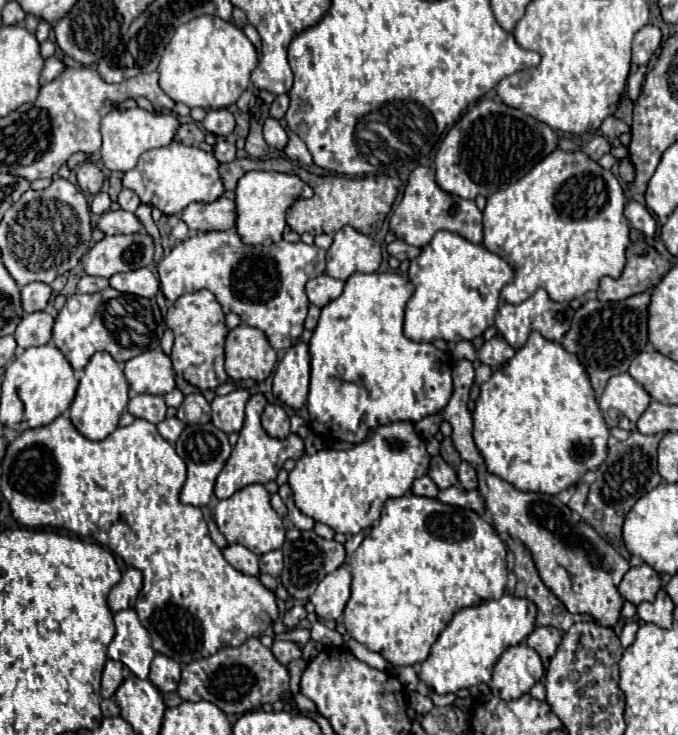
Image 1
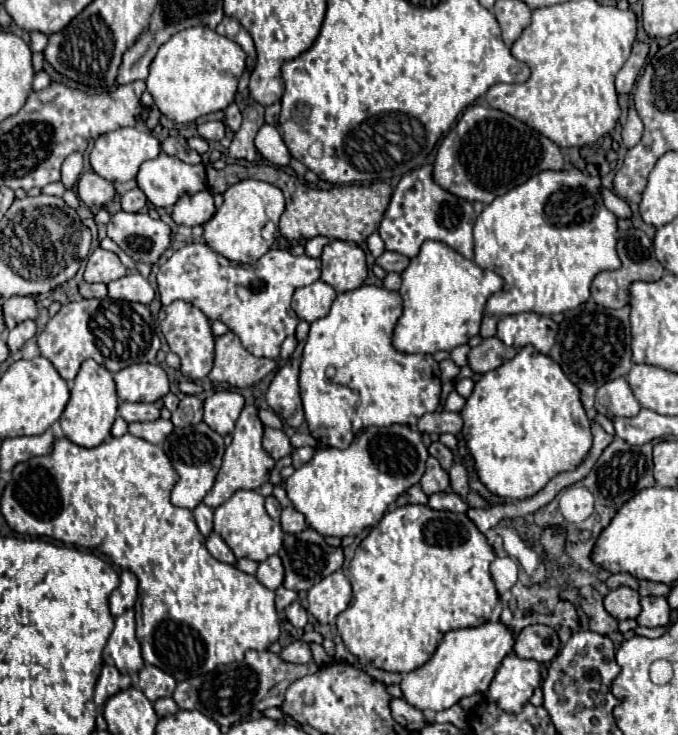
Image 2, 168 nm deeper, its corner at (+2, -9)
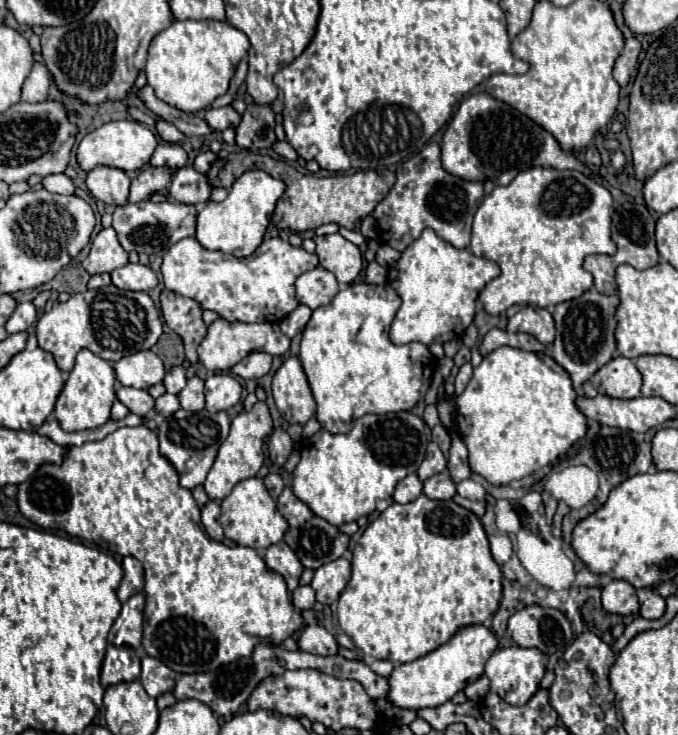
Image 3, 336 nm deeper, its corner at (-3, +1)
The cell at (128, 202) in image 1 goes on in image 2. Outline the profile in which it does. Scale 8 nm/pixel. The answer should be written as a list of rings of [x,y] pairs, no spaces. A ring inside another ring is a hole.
[[[137,187],[121,195],[121,209],[123,209],[123,211],[127,211],[127,213],[137,213],[137,211],[141,211],[141,209],[145,209],[145,207],[147,207],[147,199],[145,199],[145,195],[143,195]]]

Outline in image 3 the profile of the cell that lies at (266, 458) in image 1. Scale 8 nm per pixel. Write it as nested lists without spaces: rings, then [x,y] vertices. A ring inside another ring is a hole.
[[[258,401],[250,413],[242,413],[242,415],[236,415],[232,419],[230,435],[220,445],[216,461],[214,461],[210,473],[204,481],[204,489],[206,489],[210,499],[222,501],[238,481],[254,477],[258,473],[258,469],[262,467],[262,459],[264,459],[262,445],[264,445],[264,439],[270,437],[270,433],[272,433],[272,419],[268,415],[268,407],[264,401]]]

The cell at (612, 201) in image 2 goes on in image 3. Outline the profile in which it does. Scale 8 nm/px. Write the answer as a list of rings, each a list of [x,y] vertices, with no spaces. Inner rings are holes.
[[[472,93],[460,103],[442,137],[442,165],[448,173],[466,181],[490,179],[496,185],[508,185],[520,171],[532,165],[546,169],[578,169],[590,175],[590,169],[574,155],[562,151],[548,131],[488,93]]]

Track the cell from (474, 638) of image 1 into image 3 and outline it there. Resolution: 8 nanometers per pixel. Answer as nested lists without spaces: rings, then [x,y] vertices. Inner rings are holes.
[[[484,625],[462,627],[448,643],[440,645],[438,649],[426,653],[416,661],[394,667],[394,671],[388,677],[390,689],[386,699],[400,709],[414,709],[414,711],[426,707],[438,707],[450,701],[458,691],[462,691],[468,683],[474,683],[484,673],[484,663],[496,651],[496,643],[498,639]]]

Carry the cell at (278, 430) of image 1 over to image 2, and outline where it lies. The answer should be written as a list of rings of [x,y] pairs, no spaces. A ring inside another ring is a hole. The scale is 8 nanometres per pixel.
[[[265,427],[265,435],[263,435],[263,447],[265,451],[275,459],[279,461],[281,457],[287,457],[291,453],[291,443],[289,443],[289,437],[279,431],[279,429],[273,429],[273,427]]]

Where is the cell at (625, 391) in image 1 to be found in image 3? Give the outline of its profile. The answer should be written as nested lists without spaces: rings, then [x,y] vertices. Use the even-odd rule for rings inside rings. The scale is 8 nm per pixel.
[[[616,355],[592,375],[592,385],[600,395],[616,399],[634,399],[640,395],[642,375],[632,359]]]

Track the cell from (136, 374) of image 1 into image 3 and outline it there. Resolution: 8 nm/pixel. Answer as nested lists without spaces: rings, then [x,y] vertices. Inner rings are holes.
[[[138,351],[122,357],[114,363],[114,371],[122,385],[136,389],[150,389],[152,385],[160,383],[166,373],[160,357],[152,351]]]

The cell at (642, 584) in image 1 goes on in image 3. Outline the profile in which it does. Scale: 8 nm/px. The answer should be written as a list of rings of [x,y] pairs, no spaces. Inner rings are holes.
[[[612,579],[604,589],[602,589],[602,607],[606,613],[616,613],[616,615],[636,615],[640,605],[636,597],[636,589],[622,579]]]

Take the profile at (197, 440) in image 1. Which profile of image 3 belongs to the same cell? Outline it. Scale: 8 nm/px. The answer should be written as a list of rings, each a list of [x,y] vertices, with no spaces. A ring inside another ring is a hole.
[[[178,409],[174,415],[160,421],[160,427],[158,427],[160,453],[176,469],[182,487],[194,489],[196,485],[204,483],[222,441],[228,437],[228,431],[230,431],[230,417],[224,411],[210,413],[202,409],[202,411],[190,413],[190,411]]]

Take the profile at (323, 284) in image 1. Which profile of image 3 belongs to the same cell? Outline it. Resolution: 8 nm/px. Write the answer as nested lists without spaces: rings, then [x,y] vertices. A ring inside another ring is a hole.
[[[322,267],[306,271],[296,279],[296,299],[310,309],[330,303],[338,291],[340,285],[336,277]]]

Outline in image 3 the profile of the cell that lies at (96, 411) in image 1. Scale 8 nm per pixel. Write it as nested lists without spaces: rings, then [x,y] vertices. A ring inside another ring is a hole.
[[[82,349],[76,355],[76,365],[70,371],[58,399],[54,405],[54,419],[64,431],[84,431],[102,427],[110,419],[110,407],[116,399],[116,375],[108,361],[94,355],[88,349]]]

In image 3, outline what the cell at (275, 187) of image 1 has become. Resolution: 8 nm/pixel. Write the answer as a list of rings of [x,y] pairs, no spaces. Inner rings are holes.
[[[246,171],[232,185],[228,197],[222,203],[208,201],[204,209],[198,211],[196,235],[194,239],[208,251],[222,251],[234,257],[248,257],[262,243],[264,231],[270,225],[270,213],[278,197],[284,193],[284,183],[270,177],[266,171]]]

